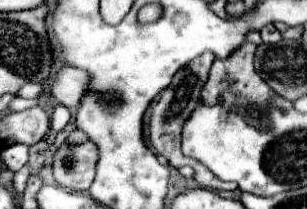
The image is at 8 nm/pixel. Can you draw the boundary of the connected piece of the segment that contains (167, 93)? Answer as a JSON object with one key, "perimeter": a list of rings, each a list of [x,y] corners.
{"perimeter":[[[203,54],[199,56],[195,62],[187,64],[183,70],[179,70],[173,76],[173,82],[163,90],[159,102],[153,106],[153,114],[151,114],[151,122],[149,122],[149,130],[151,130],[151,144],[157,150],[157,154],[165,156],[169,160],[169,164],[173,168],[181,168],[181,166],[191,166],[195,170],[195,180],[199,186],[209,188],[209,190],[235,190],[235,182],[223,182],[219,178],[215,178],[215,174],[211,174],[205,166],[201,166],[199,162],[195,162],[193,158],[183,156],[181,152],[181,130],[183,124],[187,122],[187,118],[191,116],[191,112],[199,106],[199,92],[203,88],[203,84],[207,82],[209,76],[209,68],[213,64],[215,56],[213,54]]]}

